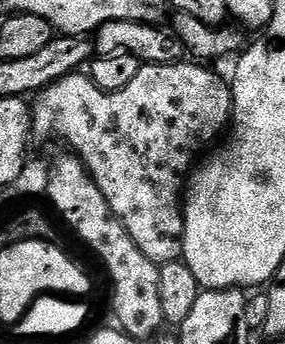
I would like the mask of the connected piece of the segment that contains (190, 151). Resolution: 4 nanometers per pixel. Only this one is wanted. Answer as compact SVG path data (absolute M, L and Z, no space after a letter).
M200 62L141 64L133 80L122 90L113 92L99 88L91 75L83 71L72 72L44 91L35 93L33 100L36 101L30 104L31 135L35 139L37 136L40 140L65 140L68 143L65 145L100 181L102 196L130 238L134 238L138 250L159 265L174 263L183 257L182 193L186 181L194 161L205 151L203 148L230 124L232 90L229 81L208 68L211 67Z

